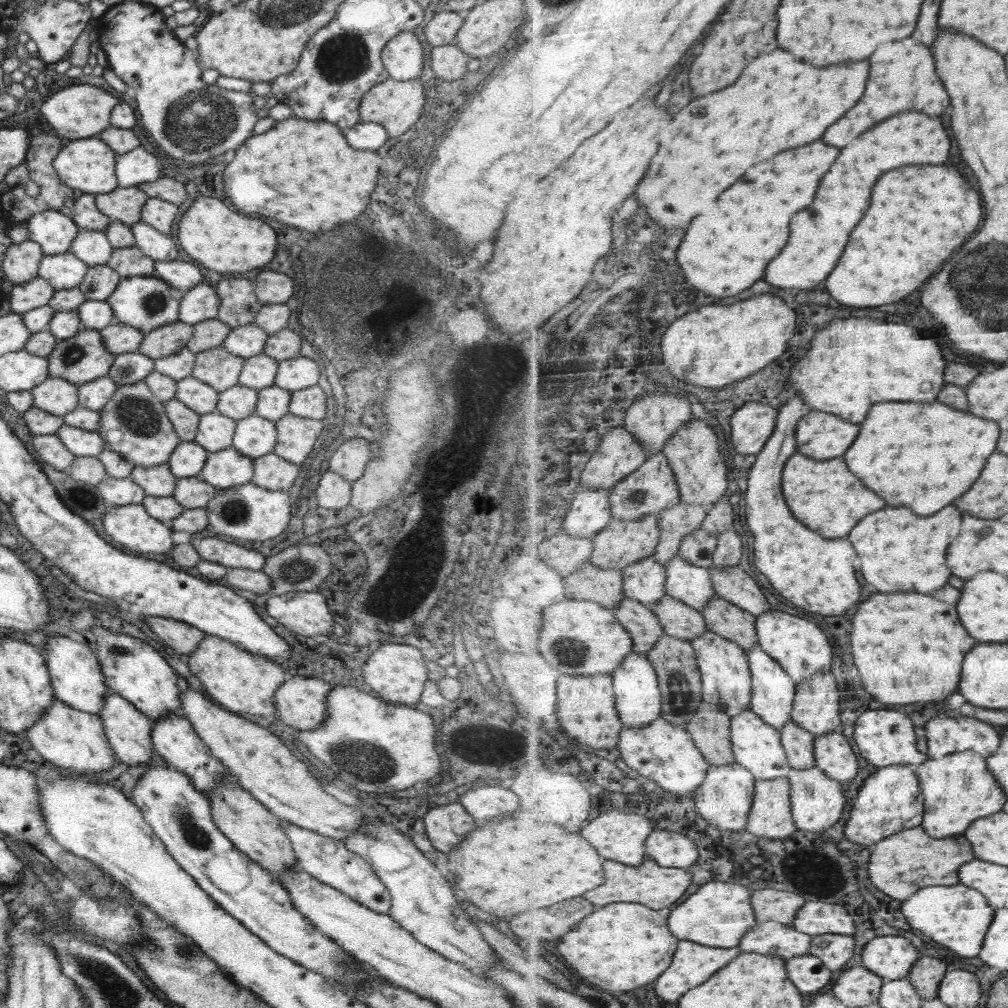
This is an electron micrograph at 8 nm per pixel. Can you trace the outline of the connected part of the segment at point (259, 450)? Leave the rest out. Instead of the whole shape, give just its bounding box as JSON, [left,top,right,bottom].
[233,414,277,459]

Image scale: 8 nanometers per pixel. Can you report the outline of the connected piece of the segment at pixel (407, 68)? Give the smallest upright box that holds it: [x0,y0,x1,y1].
[381,32,423,80]

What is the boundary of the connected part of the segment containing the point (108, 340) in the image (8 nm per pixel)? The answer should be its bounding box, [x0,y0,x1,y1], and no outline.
[99,321,144,355]

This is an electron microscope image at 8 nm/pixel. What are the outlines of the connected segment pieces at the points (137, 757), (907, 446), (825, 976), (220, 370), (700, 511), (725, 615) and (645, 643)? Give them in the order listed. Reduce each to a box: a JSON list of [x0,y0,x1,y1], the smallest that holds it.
[[98,694,154,766],[846,402,1002,516],[787,953,834,994],[191,347,244,393],[655,501,708,566],[702,595,759,651],[616,597,667,653]]

